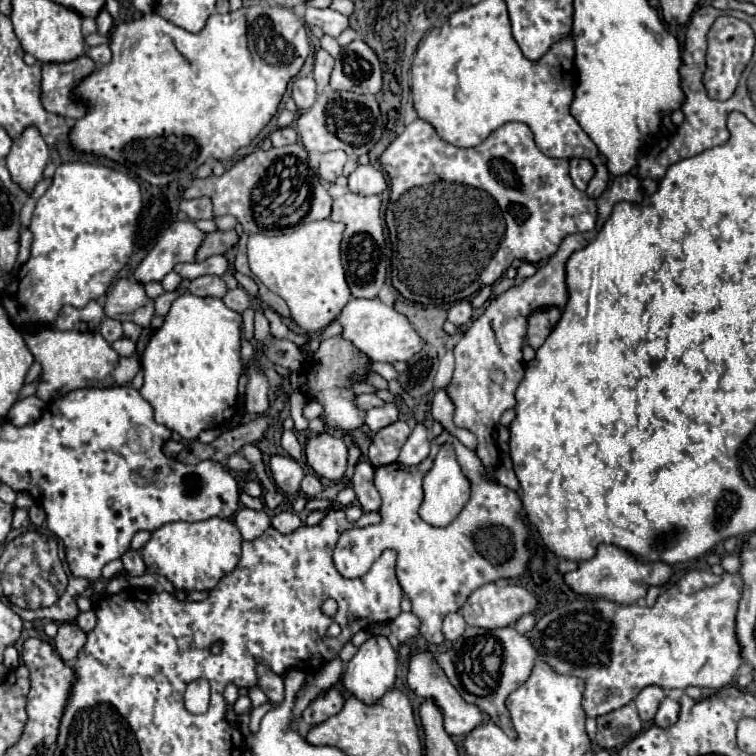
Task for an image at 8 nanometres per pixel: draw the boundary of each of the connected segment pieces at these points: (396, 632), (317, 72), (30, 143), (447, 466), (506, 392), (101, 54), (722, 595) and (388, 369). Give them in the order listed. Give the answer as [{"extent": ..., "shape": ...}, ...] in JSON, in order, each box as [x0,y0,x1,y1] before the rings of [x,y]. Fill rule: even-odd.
[{"extent":[390,613,420,643],"shape":[[[400,613],[394,621],[390,621],[392,635],[400,643],[406,643],[406,641],[414,639],[418,635],[418,627],[420,627],[420,619],[414,613]]]},{"extent":[314,49,334,91],"shape":[[[318,49],[314,55],[314,79],[316,79],[318,91],[322,91],[328,85],[332,67],[334,67],[334,57],[328,51]]]},{"extent":[6,127,48,193],"shape":[[[26,127],[6,157],[6,167],[12,179],[30,193],[42,179],[42,171],[48,163],[48,145],[36,127]]]},{"extent":[420,443,470,527],"shape":[[[444,443],[434,459],[432,469],[426,473],[424,477],[424,501],[420,505],[420,517],[436,527],[444,527],[448,523],[452,523],[452,519],[458,517],[458,513],[462,511],[462,507],[466,505],[470,498],[470,481],[462,475],[460,465],[456,461],[456,453],[454,447],[450,443]]]},{"extent":[446,227,598,469],"shape":[[[598,227],[588,233],[568,235],[558,247],[558,251],[548,259],[548,263],[538,267],[536,275],[524,279],[520,285],[508,289],[498,299],[490,301],[486,311],[476,321],[472,321],[472,325],[464,331],[464,335],[454,347],[456,367],[446,387],[446,393],[456,407],[454,423],[456,427],[464,427],[478,437],[476,453],[482,459],[482,463],[490,469],[498,465],[498,449],[494,443],[496,425],[500,421],[500,415],[506,409],[512,409],[516,405],[514,393],[518,389],[518,383],[524,377],[524,363],[520,359],[520,351],[526,335],[526,319],[530,311],[536,307],[556,305],[562,309],[566,305],[568,293],[564,283],[564,265],[568,257],[574,251],[586,247],[596,233],[598,233]]]},{"extent":[86,45,112,67],"shape":[[[96,45],[96,47],[90,47],[90,49],[86,51],[86,55],[96,63],[96,67],[106,65],[106,63],[110,61],[110,57],[112,57],[108,45]]]},{"extent":[532,571,742,717],"shape":[[[690,571],[678,583],[664,589],[658,601],[648,607],[640,603],[618,605],[606,599],[576,599],[560,609],[546,613],[532,629],[532,645],[536,653],[560,675],[576,675],[584,679],[586,691],[582,707],[588,717],[600,717],[620,709],[636,699],[648,687],[686,689],[690,685],[720,689],[732,683],[736,669],[742,665],[740,645],[736,643],[734,619],[742,595],[742,579],[737,574],[714,575],[708,571]]]},{"extent":[368,361,398,381],"shape":[[[368,361],[368,371],[382,375],[386,381],[396,379],[396,375],[398,375],[390,363],[378,363],[378,361]]]}]

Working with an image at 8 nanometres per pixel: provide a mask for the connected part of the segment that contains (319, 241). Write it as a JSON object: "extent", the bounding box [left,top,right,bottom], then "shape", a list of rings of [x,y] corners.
{"extent":[248,219,352,335],"shape":[[[322,219],[314,223],[300,223],[292,233],[274,237],[252,233],[248,239],[248,263],[252,273],[272,293],[280,295],[288,303],[292,319],[304,333],[312,335],[326,329],[340,309],[352,299],[340,261],[342,233],[342,223]]]}

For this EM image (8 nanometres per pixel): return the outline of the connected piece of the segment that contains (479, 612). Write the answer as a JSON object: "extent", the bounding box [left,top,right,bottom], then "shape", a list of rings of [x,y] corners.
{"extent":[460,583,536,629],"shape":[[[488,583],[478,587],[468,601],[464,603],[464,607],[460,609],[466,623],[470,627],[482,627],[482,629],[500,629],[500,627],[508,627],[514,625],[522,615],[536,611],[536,599],[532,593],[528,593],[524,587],[520,585],[496,585],[496,583]]]}

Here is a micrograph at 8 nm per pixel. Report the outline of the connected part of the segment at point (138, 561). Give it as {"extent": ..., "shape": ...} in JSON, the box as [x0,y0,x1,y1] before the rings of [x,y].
{"extent":[122,549,146,575],"shape":[[[128,549],[124,555],[122,555],[122,563],[124,563],[124,569],[130,573],[130,575],[142,575],[146,571],[146,565],[140,557],[138,551],[134,549]]]}

